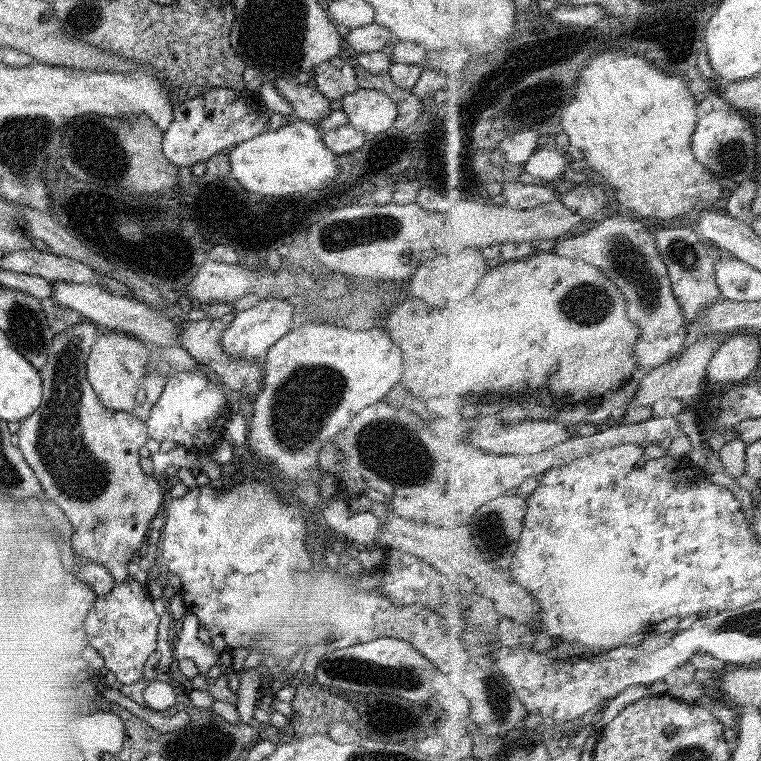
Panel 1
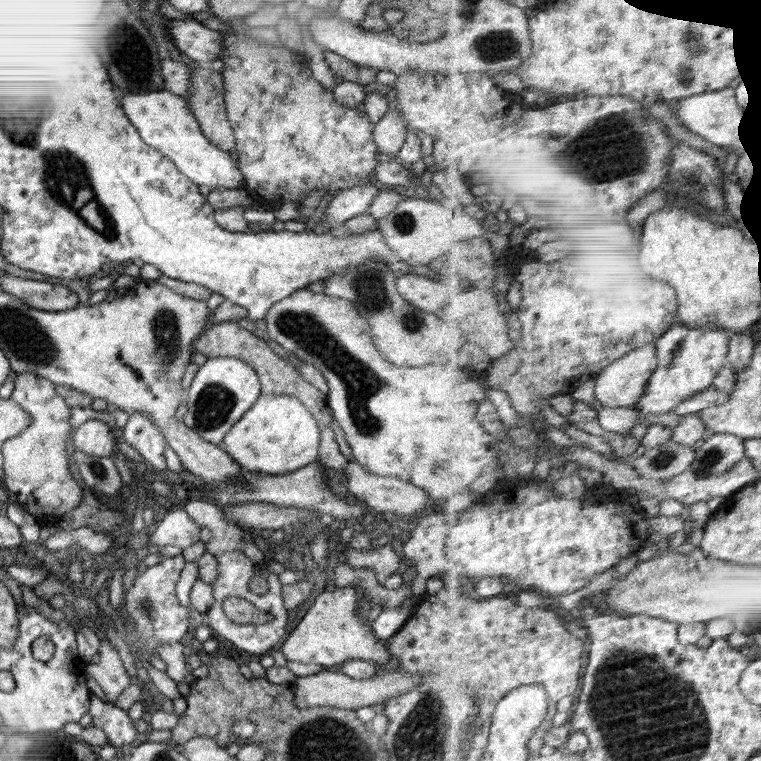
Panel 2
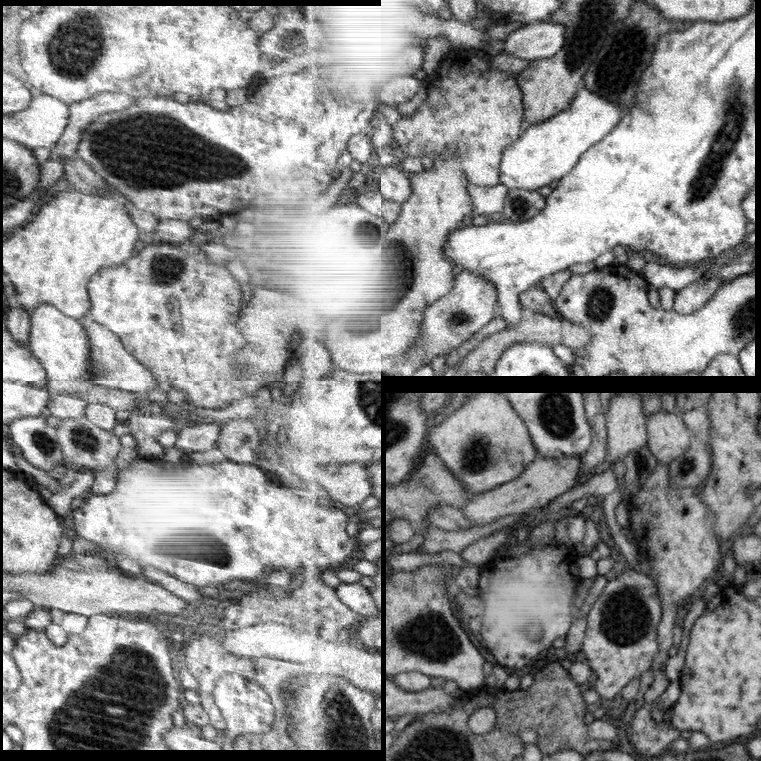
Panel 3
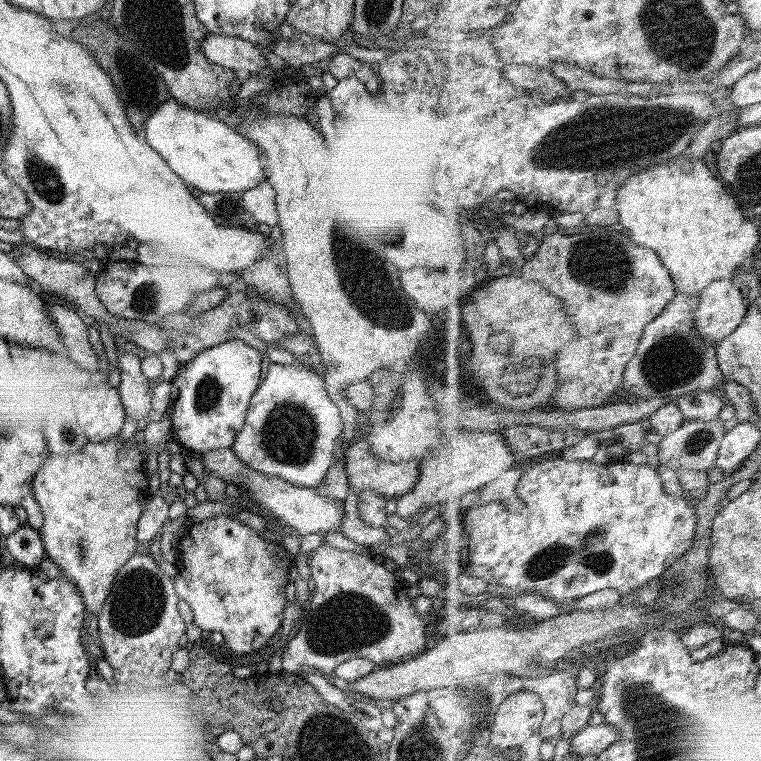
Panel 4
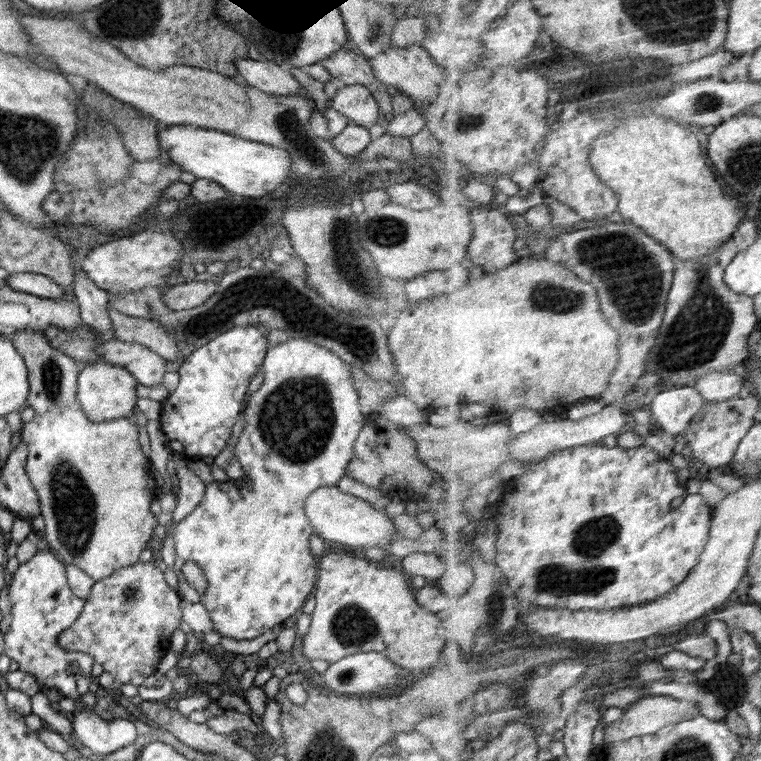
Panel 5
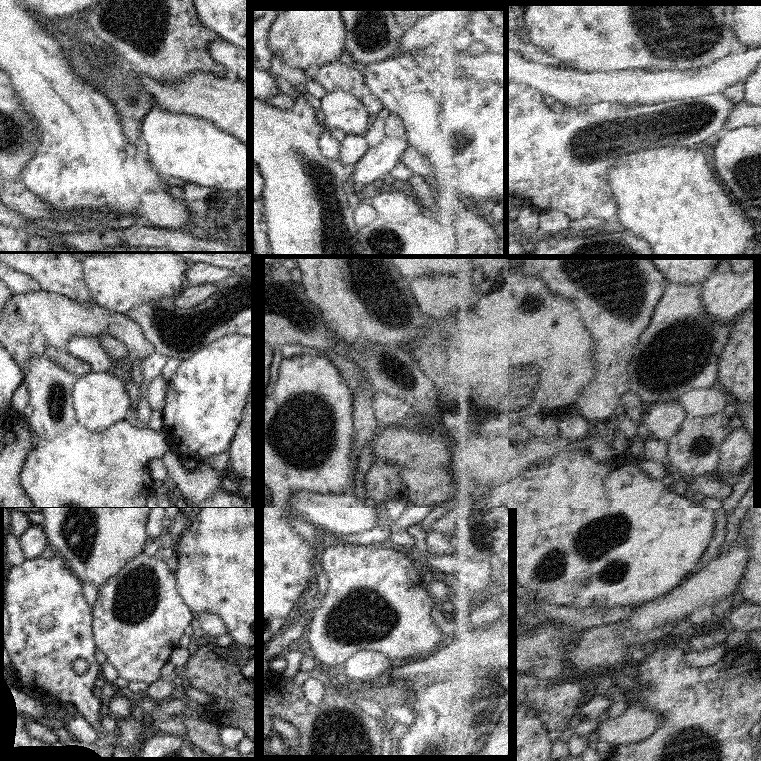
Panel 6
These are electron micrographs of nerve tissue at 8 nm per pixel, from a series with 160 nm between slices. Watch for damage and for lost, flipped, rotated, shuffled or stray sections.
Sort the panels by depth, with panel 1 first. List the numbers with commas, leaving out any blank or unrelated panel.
1, 5, 6, 4, 3, 2

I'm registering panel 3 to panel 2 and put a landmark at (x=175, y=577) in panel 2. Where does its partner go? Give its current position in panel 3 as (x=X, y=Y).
(x=590, y=589)

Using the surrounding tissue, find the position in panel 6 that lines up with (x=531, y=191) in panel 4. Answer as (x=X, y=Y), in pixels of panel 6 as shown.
(x=533, y=197)

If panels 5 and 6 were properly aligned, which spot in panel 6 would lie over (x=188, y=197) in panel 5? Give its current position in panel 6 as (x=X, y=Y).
(x=180, y=193)

